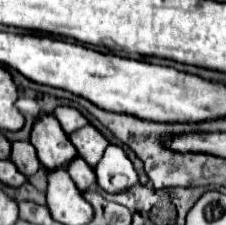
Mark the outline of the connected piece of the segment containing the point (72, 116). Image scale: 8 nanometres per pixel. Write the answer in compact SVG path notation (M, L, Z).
M57 107L53 111L53 115L57 117L57 121L61 123L61 127L63 127L63 131L67 135L71 135L73 131L81 129L87 123L87 119L77 109L73 109L73 107Z

